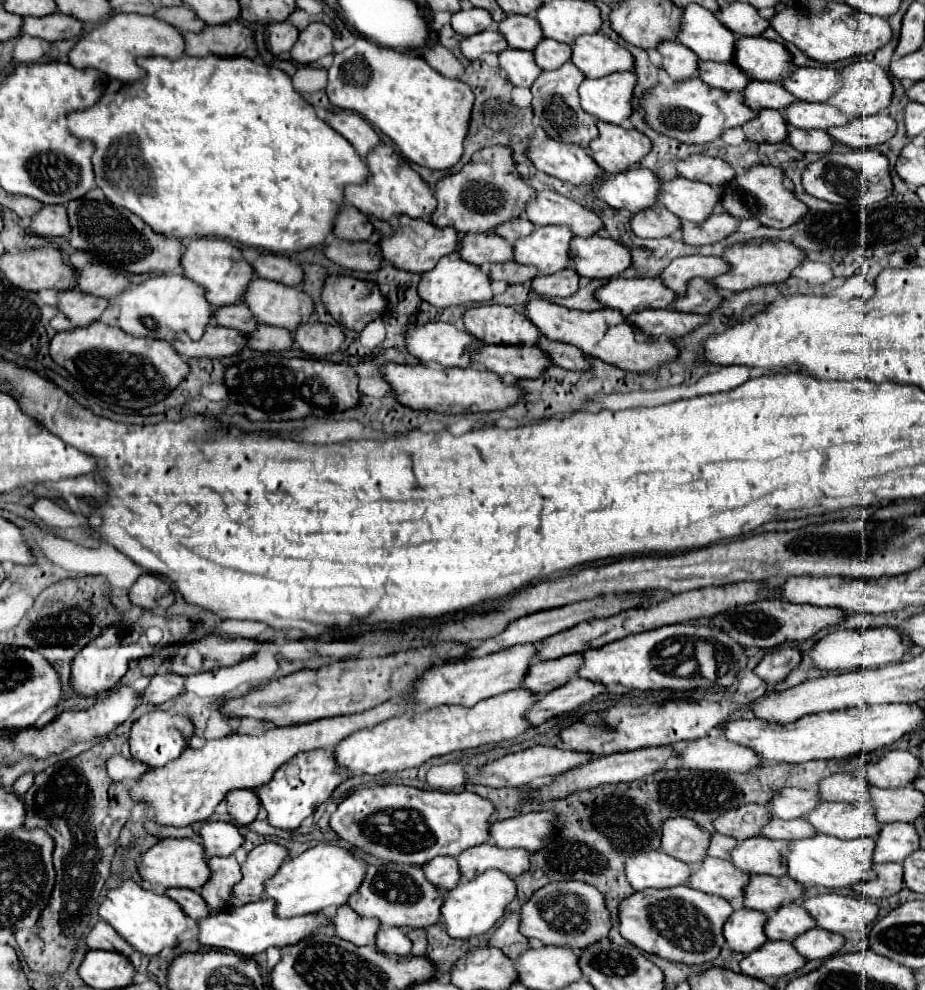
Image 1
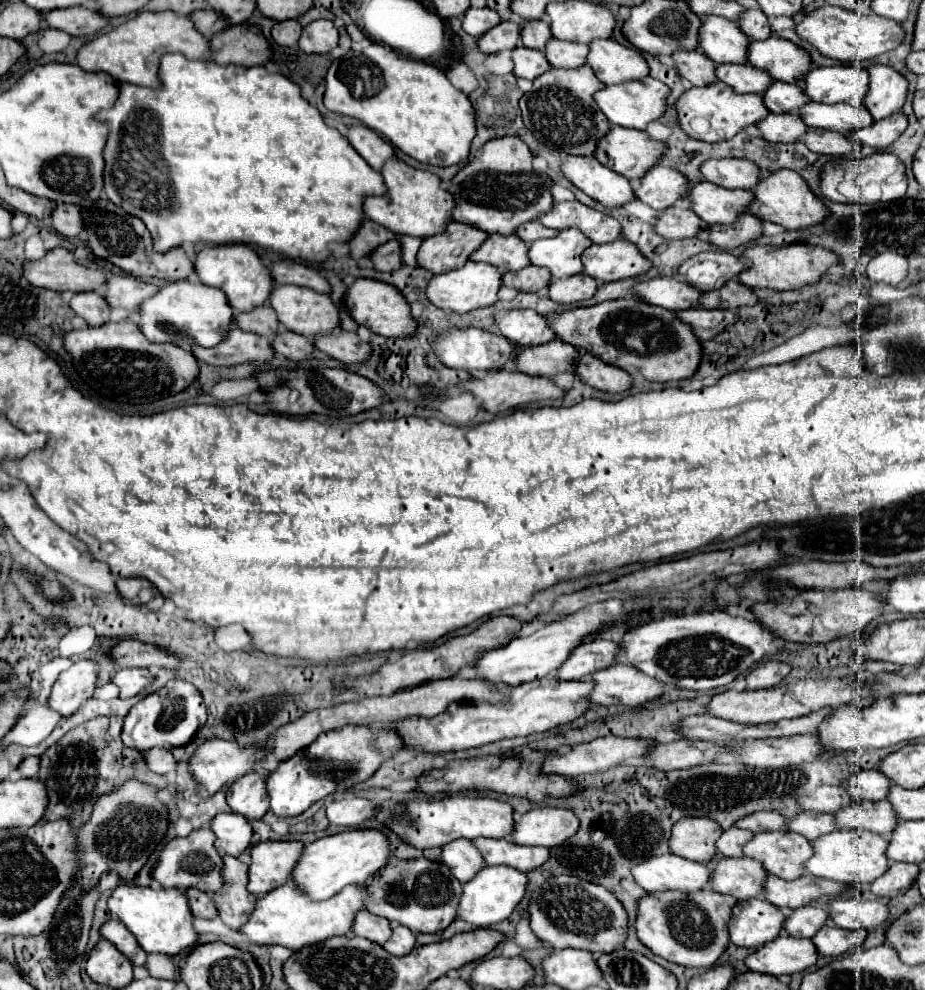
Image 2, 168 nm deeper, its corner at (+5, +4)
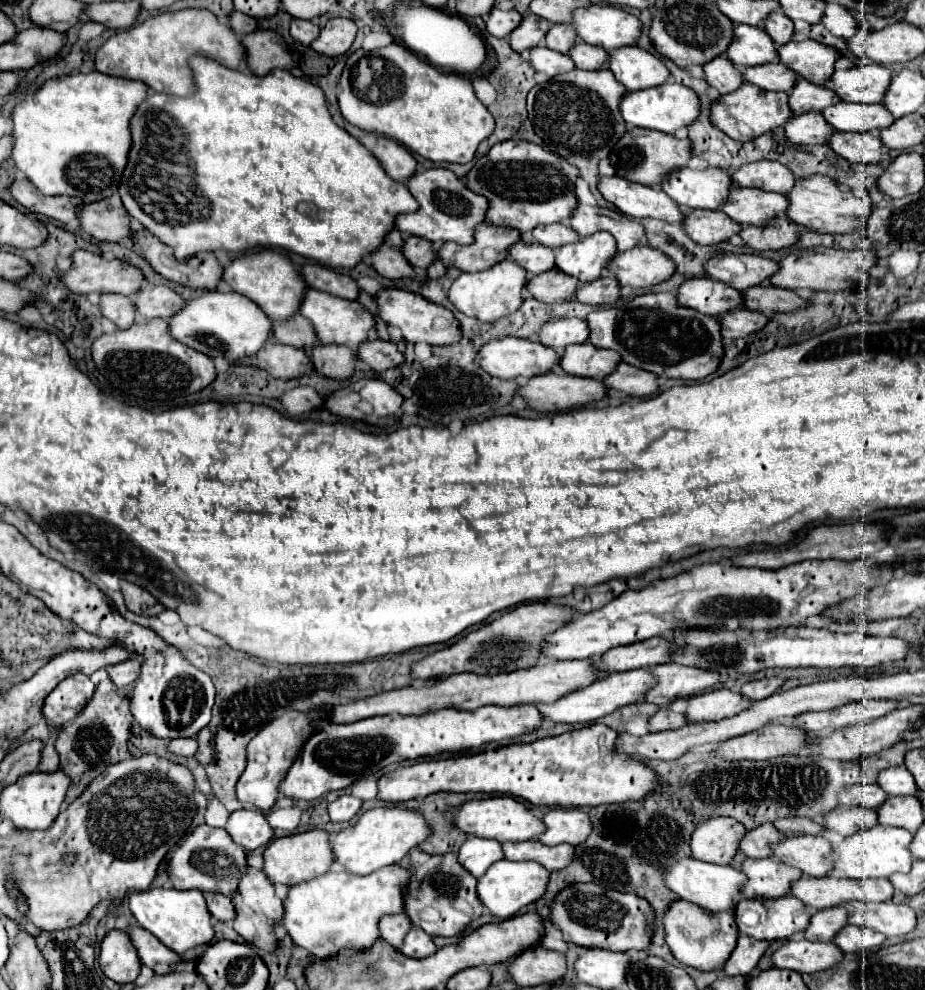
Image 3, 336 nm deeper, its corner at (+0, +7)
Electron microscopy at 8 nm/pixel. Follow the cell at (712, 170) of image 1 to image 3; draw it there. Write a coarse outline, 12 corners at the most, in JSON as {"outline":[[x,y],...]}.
{"outline":[[777,161],[747,163],[731,179],[783,195],[795,183]]}

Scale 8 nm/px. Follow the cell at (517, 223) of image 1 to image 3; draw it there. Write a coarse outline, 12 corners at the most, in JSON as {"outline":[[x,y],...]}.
{"outline":[[565,223],[539,225],[531,237],[545,247],[561,247],[579,241]]}

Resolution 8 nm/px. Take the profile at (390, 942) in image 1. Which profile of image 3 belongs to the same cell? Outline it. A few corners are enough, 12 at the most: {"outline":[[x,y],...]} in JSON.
{"outline":[[411,927],[399,951],[407,957],[427,957],[437,951],[431,935]]}

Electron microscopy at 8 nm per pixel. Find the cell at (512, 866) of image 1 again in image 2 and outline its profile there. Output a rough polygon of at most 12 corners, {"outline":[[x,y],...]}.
{"outline":[[476,838],[488,866],[532,872],[548,862],[548,848]]}

